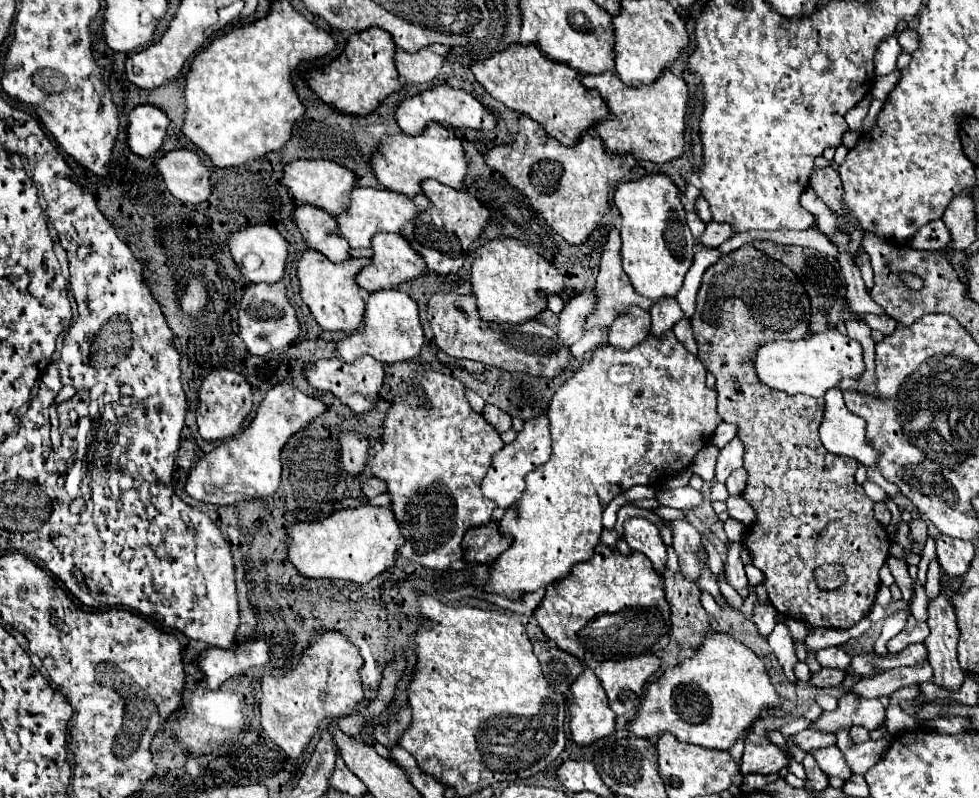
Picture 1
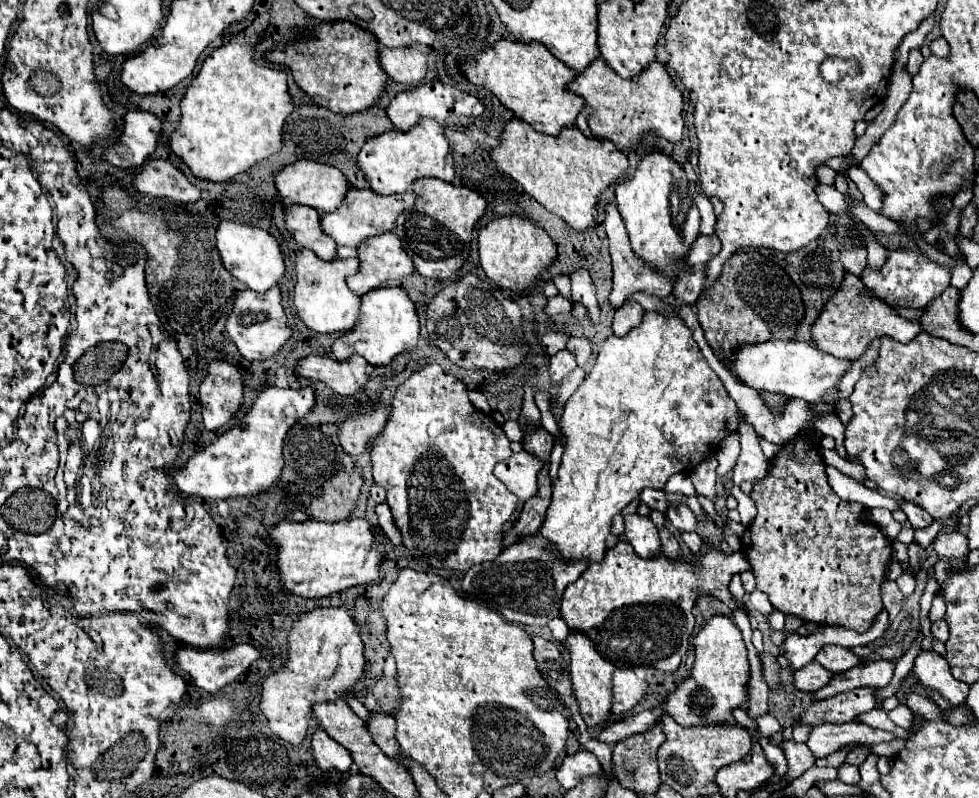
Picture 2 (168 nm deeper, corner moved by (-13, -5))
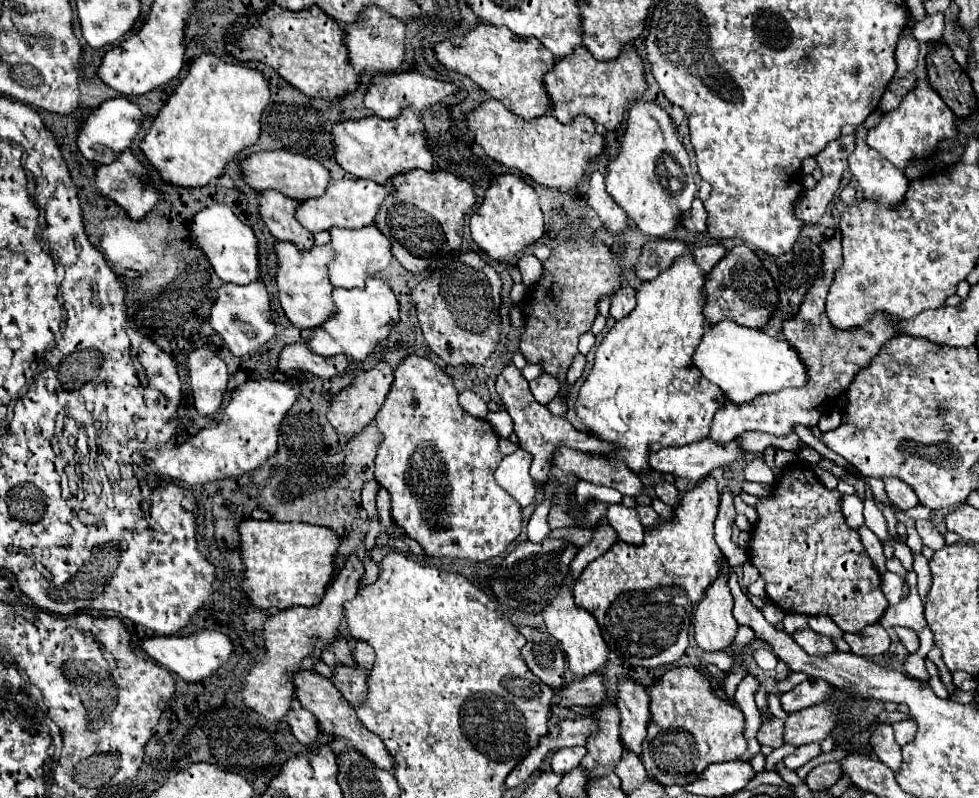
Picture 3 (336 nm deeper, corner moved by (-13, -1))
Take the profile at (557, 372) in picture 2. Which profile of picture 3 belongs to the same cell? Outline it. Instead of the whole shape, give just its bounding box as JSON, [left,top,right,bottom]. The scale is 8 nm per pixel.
[529,374,559,404]

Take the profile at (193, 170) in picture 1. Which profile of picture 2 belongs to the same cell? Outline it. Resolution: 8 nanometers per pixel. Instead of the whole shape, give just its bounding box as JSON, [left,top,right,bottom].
[133,160,201,204]

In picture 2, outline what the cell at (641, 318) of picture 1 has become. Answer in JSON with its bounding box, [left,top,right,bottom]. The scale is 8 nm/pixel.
[613,300,643,336]

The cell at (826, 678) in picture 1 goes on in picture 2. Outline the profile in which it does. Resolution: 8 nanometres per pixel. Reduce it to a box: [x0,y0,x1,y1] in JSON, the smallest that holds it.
[793,662,831,692]

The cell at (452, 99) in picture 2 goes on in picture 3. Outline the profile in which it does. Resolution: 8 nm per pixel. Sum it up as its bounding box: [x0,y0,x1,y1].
[365,70,459,118]

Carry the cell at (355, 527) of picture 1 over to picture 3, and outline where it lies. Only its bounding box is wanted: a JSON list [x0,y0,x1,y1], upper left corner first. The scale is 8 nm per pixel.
[239,520,343,610]

